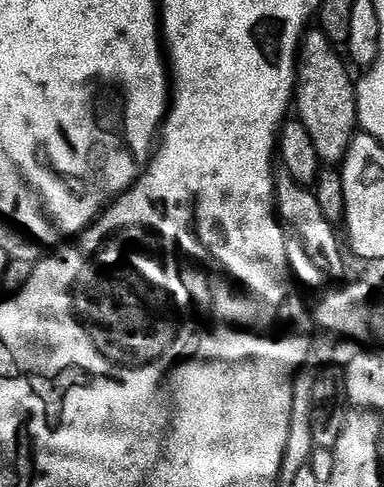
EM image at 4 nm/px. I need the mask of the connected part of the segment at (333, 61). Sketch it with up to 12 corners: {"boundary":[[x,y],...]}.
{"boundary":[[322,31],[293,96],[319,158],[342,164],[359,122],[348,64]]}

